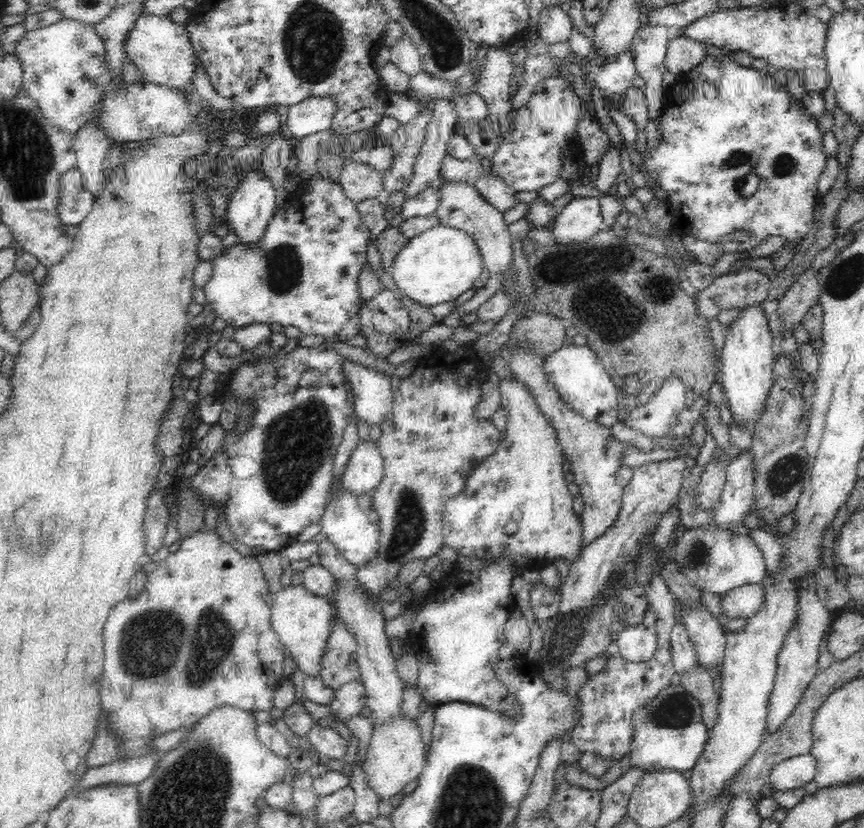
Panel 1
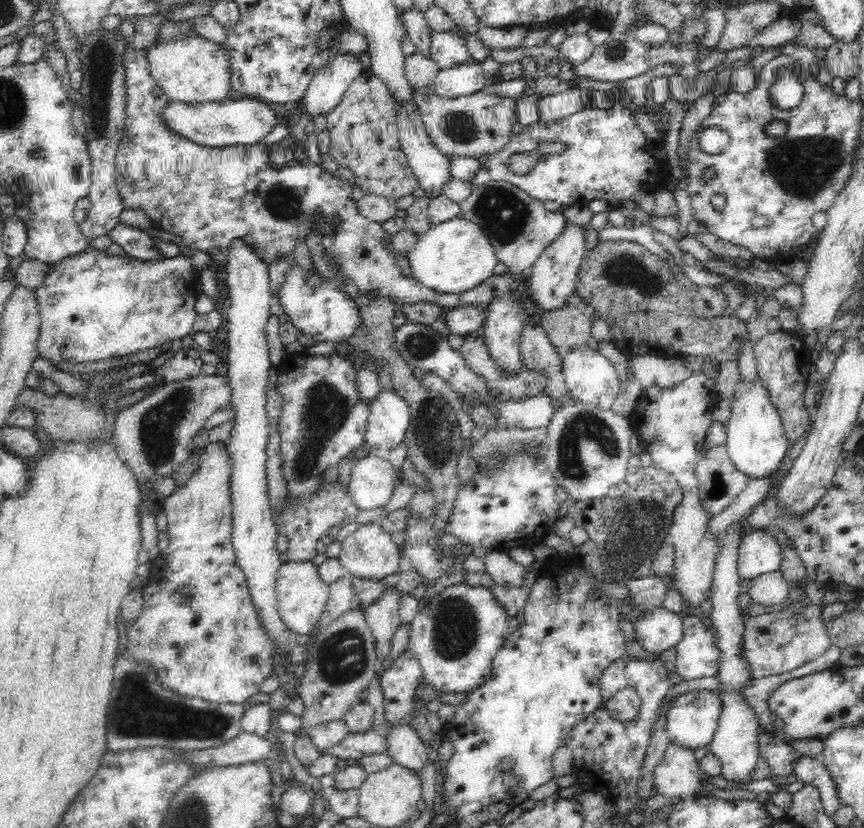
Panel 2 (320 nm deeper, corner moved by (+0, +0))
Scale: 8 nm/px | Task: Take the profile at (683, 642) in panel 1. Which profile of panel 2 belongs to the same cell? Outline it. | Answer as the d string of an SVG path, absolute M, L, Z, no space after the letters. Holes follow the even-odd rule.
M686 612L684 635L676 644L675 671L686 681L717 676L720 650L709 624L697 612Z

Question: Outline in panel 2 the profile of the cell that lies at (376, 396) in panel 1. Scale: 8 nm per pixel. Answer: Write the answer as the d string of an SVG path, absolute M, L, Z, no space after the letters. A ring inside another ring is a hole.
M381 389L371 402L365 444L370 444L375 453L385 455L404 442L409 426L408 404L396 390Z

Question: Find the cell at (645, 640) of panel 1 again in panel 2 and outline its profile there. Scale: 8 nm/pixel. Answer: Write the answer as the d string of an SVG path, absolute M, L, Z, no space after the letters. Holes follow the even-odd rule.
M664 608L644 613L634 620L636 642L657 655L675 648L684 635L684 618L685 613L675 614Z

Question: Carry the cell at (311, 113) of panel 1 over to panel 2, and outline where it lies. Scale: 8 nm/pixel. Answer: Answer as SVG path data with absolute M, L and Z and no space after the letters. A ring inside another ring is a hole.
M354 53L333 56L313 77L303 97L305 110L314 118L340 104L350 83L362 75L362 63Z

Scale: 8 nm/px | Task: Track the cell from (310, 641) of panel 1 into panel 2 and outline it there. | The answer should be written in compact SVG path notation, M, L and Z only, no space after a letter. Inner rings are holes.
M288 559L282 562L277 572L275 593L280 617L293 636L309 635L316 628L329 600L329 586L322 581L318 566L312 561L294 562Z

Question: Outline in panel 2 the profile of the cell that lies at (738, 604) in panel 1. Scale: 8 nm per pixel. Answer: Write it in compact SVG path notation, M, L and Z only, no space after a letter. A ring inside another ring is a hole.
M772 571L756 578L750 582L747 592L752 603L759 604L758 607L776 606L784 603L788 598L789 582L786 581L782 571Z

